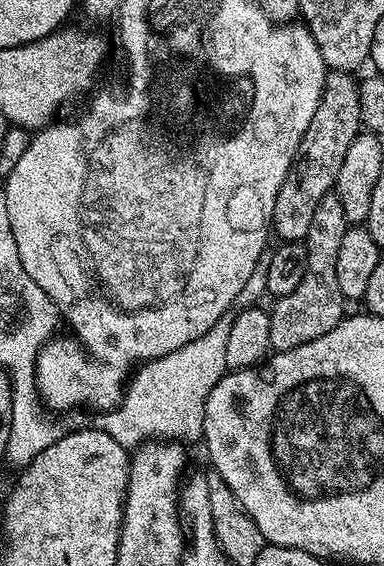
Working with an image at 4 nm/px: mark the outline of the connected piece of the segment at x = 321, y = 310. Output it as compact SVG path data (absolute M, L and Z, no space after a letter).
M334 194L322 198L314 210L314 219L310 222L310 234L307 238L306 274L302 282L290 294L279 297L270 308L270 342L277 352L294 350L322 334L330 334L334 326L345 319L344 295L338 290L338 250L342 246L342 237L350 227L342 210L342 202Z

